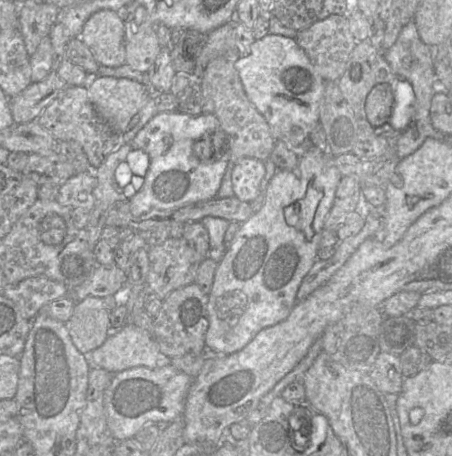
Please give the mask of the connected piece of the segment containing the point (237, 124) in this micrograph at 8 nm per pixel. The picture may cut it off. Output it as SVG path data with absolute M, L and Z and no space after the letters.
M238 49L229 50L207 64L201 79L202 111L217 117L220 128L226 135L228 161L235 163L240 158L265 161L272 154L276 140L267 121L245 93L234 65L239 57Z

